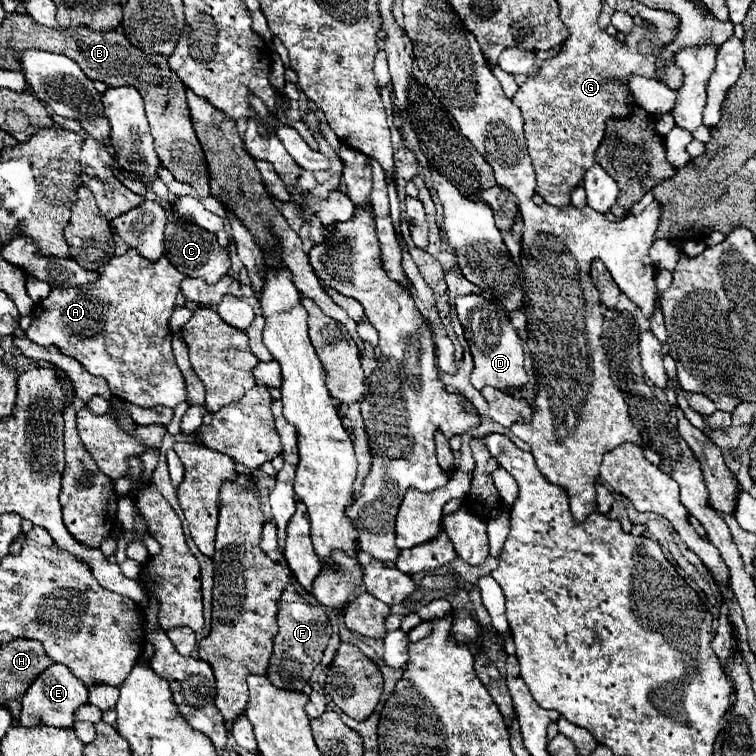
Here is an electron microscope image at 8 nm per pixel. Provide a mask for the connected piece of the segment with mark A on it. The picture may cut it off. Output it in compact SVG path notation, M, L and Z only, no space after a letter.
M129 248L123 256L113 256L101 268L101 278L97 282L73 290L53 288L51 294L35 306L33 322L25 330L25 334L35 344L57 346L63 354L73 356L77 362L81 362L87 372L105 378L113 396L117 396L119 400L131 402L141 408L175 408L177 404L187 402L187 386L181 370L175 366L169 330L169 318L175 310L179 284L183 280L185 274L181 274L165 256L151 262L143 258L135 248Z

